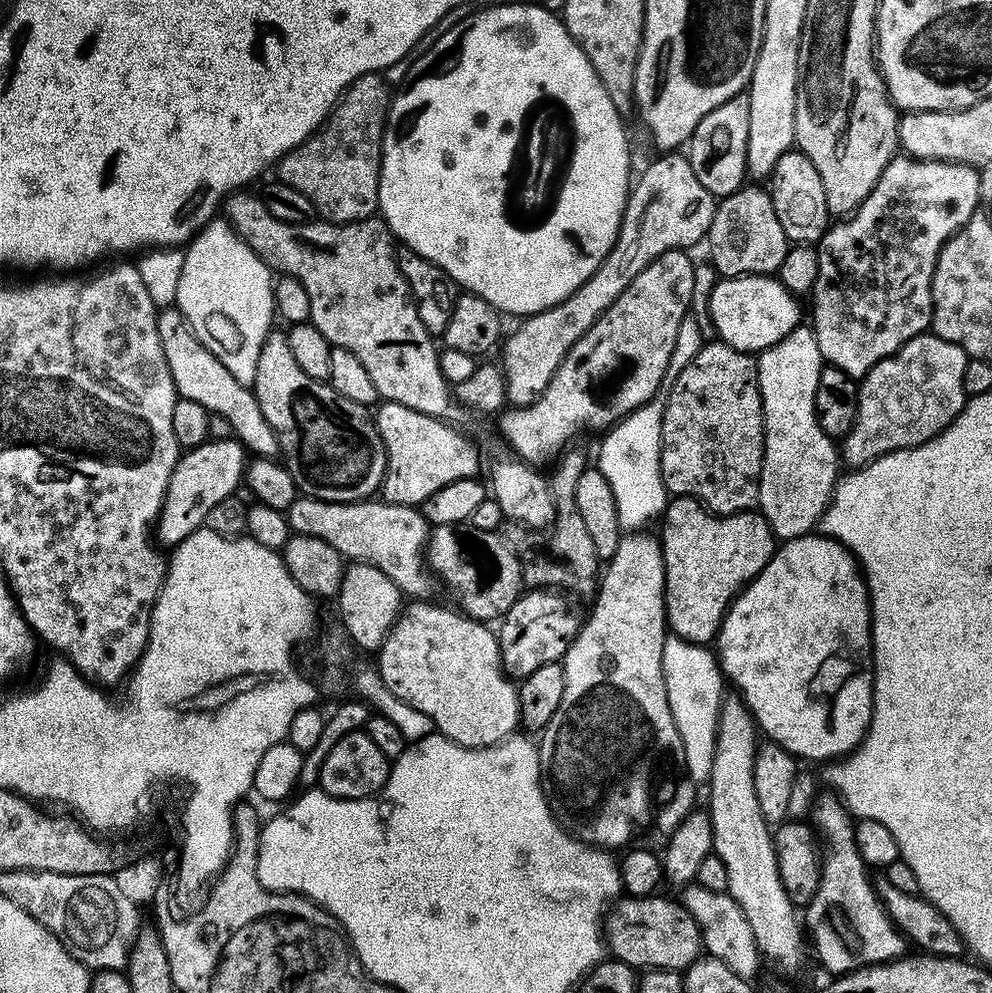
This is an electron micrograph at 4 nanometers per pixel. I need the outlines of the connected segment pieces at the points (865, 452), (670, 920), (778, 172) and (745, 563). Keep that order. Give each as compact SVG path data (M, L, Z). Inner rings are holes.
M934 334L916 336L907 340L893 356L880 360L859 381L856 393L856 418L842 437L842 460L852 468L860 468L898 450L917 448L939 436L959 416L966 403L963 390L963 372L968 355L954 342L946 342Z
M664 894L630 896L615 901L603 921L606 948L615 959L635 970L680 972L702 955L700 927L683 903L667 900Z
M789 150L774 166L770 183L774 214L778 214L778 222L782 222L788 241L793 245L819 245L824 232L830 227L830 213L826 206L826 190L822 186L822 178L818 178L814 162L810 162L804 152Z
M677 496L667 501L662 513L661 548L664 562L664 610L669 631L691 644L707 645L720 631L721 622L741 588L757 576L768 564L778 547L777 537L766 518L755 511L736 512L732 516L718 516L709 512L692 496Z

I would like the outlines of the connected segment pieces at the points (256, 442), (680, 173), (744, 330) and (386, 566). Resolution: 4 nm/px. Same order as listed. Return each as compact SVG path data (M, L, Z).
M168 306L157 313L158 336L162 352L174 379L177 395L184 400L197 402L211 415L225 420L227 427L247 451L261 459L277 459L281 455L273 428L266 422L258 406L255 392L247 385L240 384L229 372L229 368L193 335L179 309Z
M676 150L660 154L638 176L628 193L616 244L598 270L594 270L592 277L561 304L523 317L517 323L520 325L509 336L507 333L503 337L504 384L511 403L516 403L517 409L527 408L548 389L570 346L574 346L574 342L590 330L594 321L618 299L630 282L634 282L634 278L638 278L638 274L642 274L642 270L646 270L646 266L650 266L650 262L675 248L692 250L699 240L701 243L707 237L714 222L718 200L710 194L710 190L706 190L706 186L702 186L702 182L698 182L687 155Z
M775 275L767 276L734 276L720 278L713 287L709 298L707 315L710 324L716 327L716 332L723 343L731 348L737 348L739 352L759 354L766 348L773 348L783 336L789 336L797 327L800 320L800 308L796 305L797 297L788 291L788 287L780 282Z
M301 495L286 509L288 527L293 533L312 535L334 546L345 561L378 566L405 597L424 602L432 592L432 580L426 567L426 545L430 525L423 511L411 504L389 504L383 498L354 502L326 502Z

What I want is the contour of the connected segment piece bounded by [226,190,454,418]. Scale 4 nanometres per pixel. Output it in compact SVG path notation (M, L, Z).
M248 190L231 193L226 200L226 212L227 208L228 223L264 259L273 273L293 276L298 278L298 282L302 282L302 286L306 286L306 294L310 297L308 320L333 348L350 350L350 354L362 361L381 401L398 402L427 416L447 417L447 412L454 405L454 392L440 369L440 352L438 344L436 348L432 341L435 340L433 333L428 332L426 326L422 326L422 318L418 318L416 302L408 288L408 279L404 277L396 261L397 245L392 231L383 219L350 221L349 224L287 224L274 218L274 214L266 210L263 199L259 195L251 196Z

